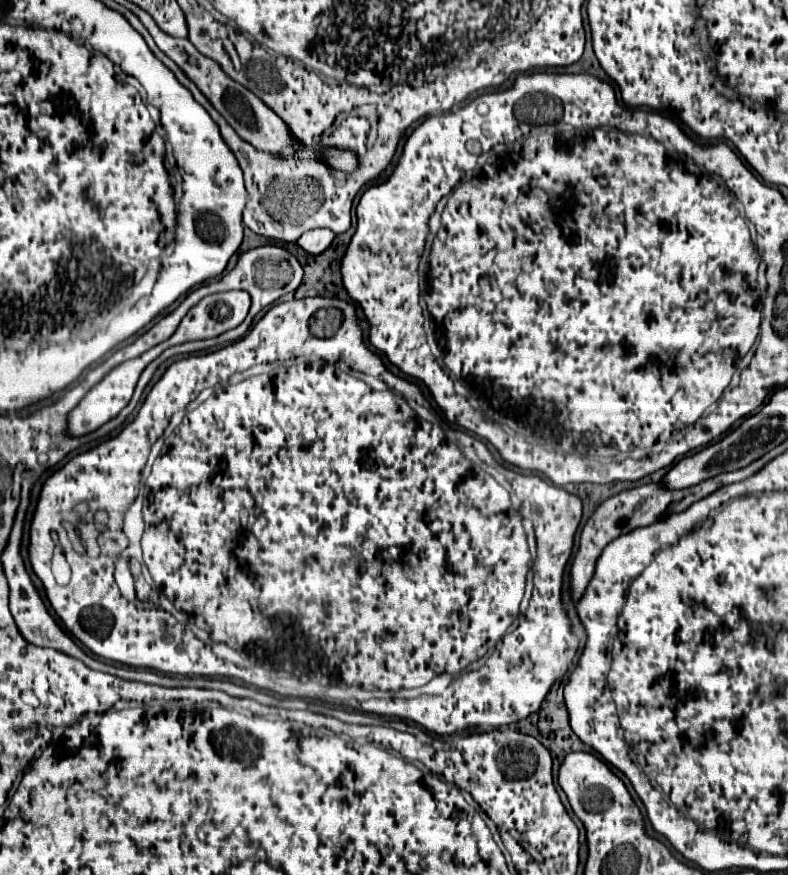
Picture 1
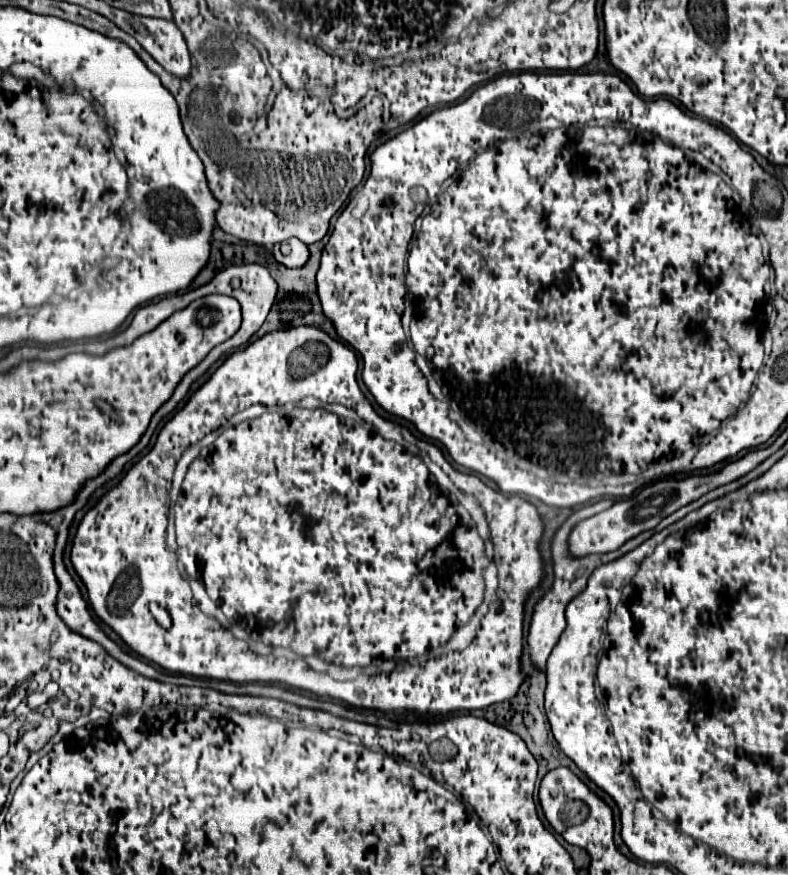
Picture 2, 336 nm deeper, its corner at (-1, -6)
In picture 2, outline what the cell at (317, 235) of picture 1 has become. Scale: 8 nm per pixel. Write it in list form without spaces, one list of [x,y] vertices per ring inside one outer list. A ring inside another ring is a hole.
[[[286,239],[278,245],[274,245],[274,257],[278,263],[282,263],[284,267],[304,267],[304,263],[308,261],[310,257],[310,251],[308,251],[308,245],[302,243],[300,239]]]

